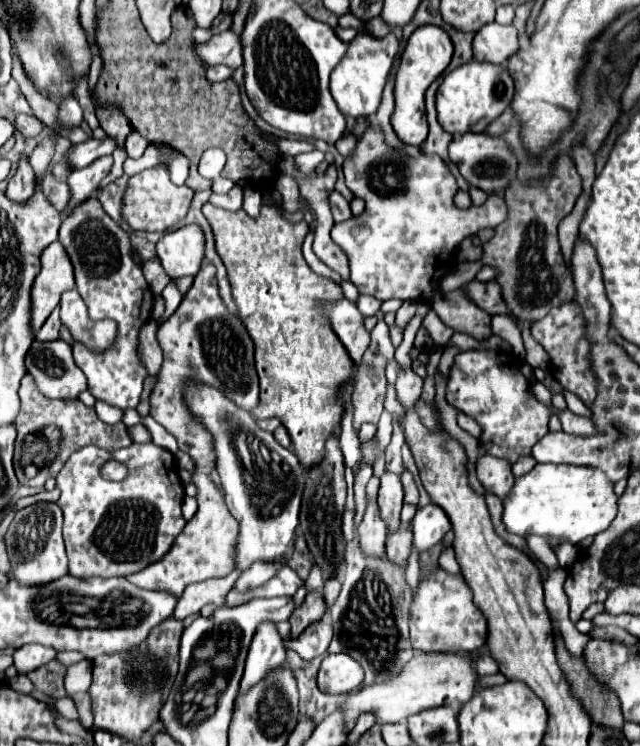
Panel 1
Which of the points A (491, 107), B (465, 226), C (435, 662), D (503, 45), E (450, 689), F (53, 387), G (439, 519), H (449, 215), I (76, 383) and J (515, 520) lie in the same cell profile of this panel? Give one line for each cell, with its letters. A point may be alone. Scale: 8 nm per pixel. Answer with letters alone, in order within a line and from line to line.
A
B H
C E
D
F I
G
J

